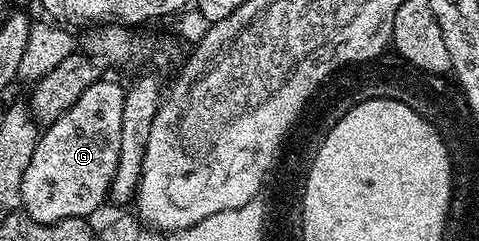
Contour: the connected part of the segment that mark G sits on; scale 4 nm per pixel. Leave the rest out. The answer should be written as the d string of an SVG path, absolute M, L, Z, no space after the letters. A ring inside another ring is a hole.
M101 80L90 84L82 96L78 96L78 104L74 104L56 121L37 137L34 156L30 156L30 164L26 164L26 172L22 176L22 196L20 204L23 213L39 222L57 222L70 216L88 218L108 198L108 189L114 178L114 168L118 166L118 147L122 141L122 104L124 103L123 85Z

